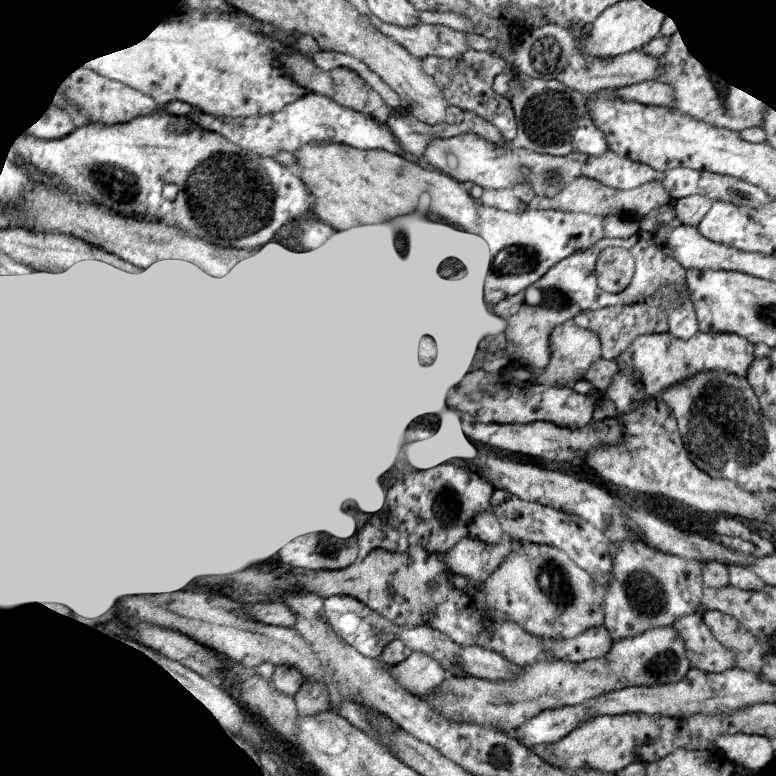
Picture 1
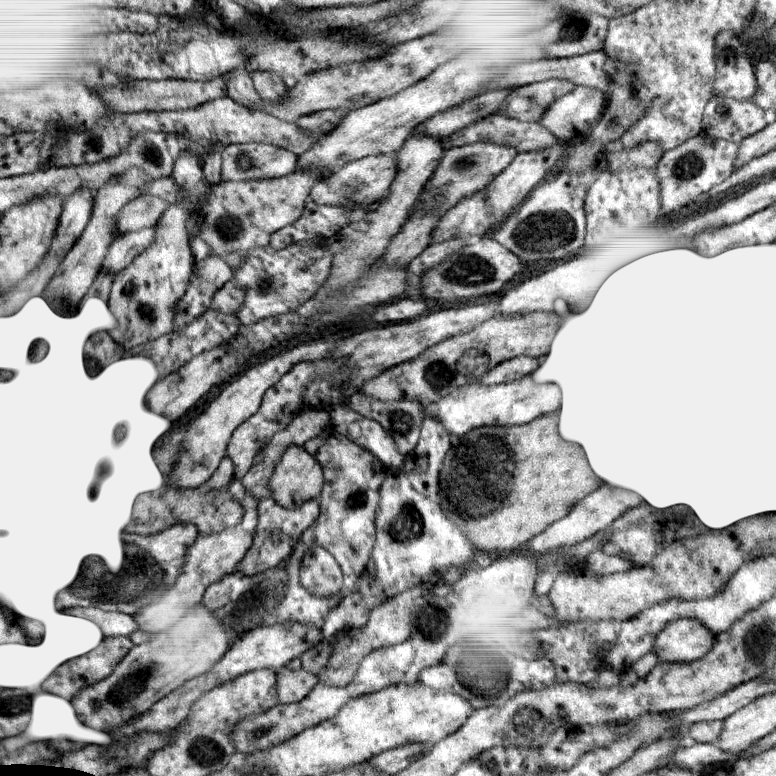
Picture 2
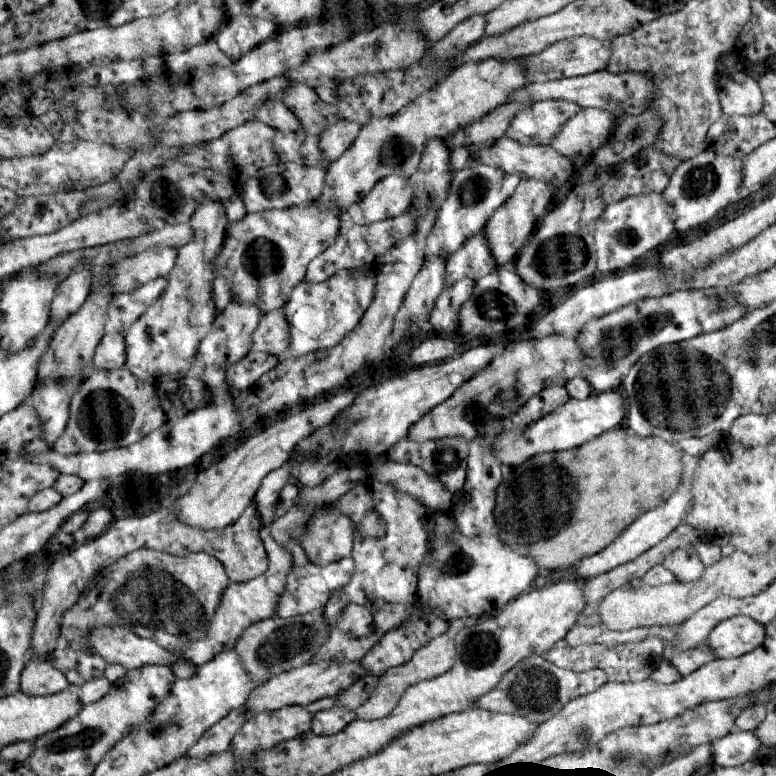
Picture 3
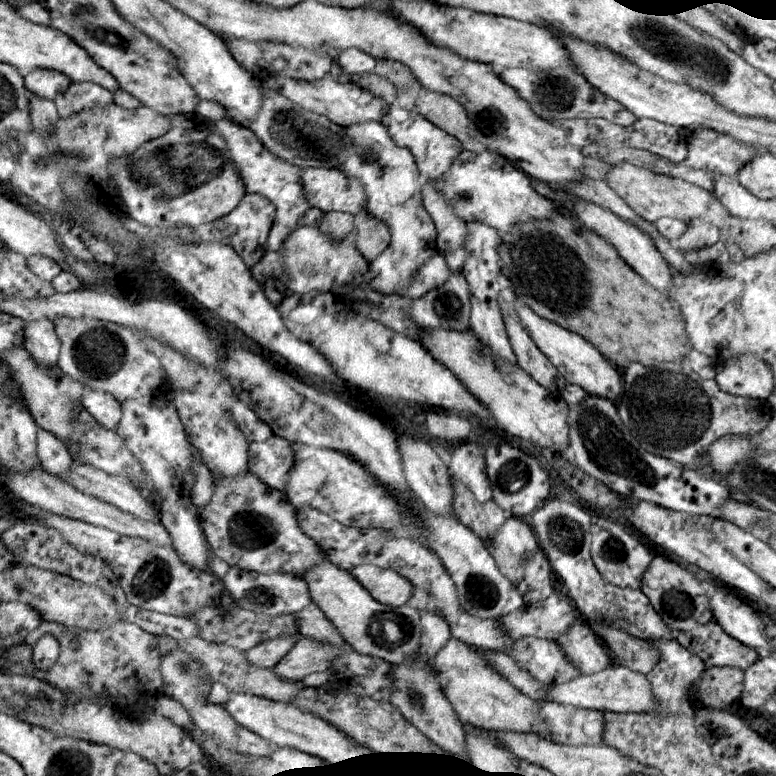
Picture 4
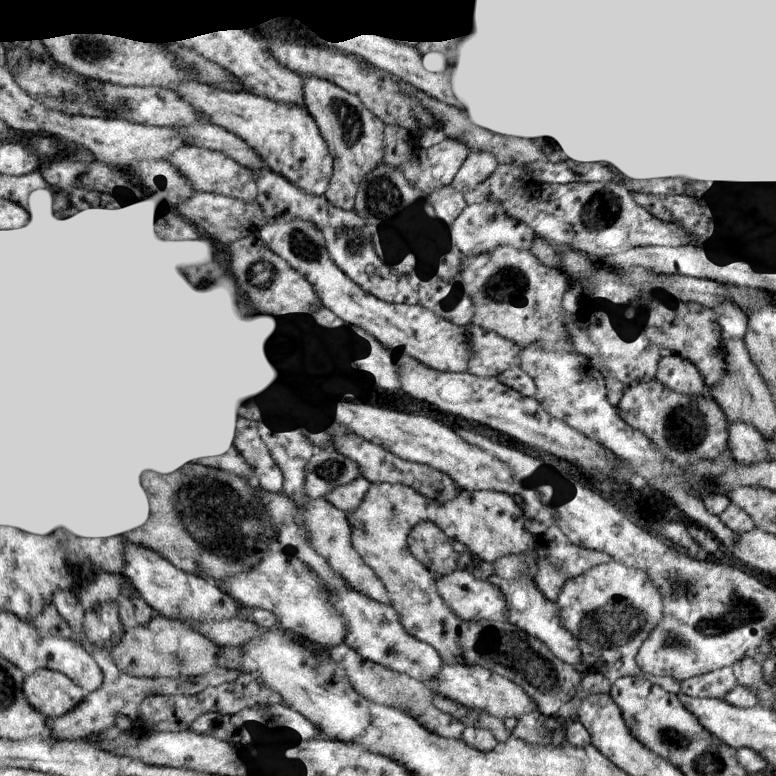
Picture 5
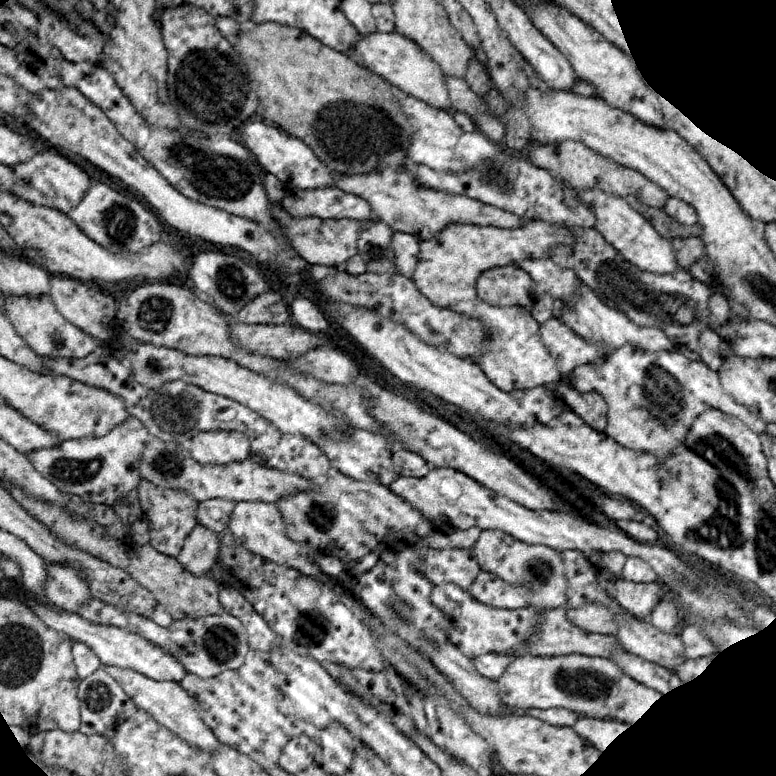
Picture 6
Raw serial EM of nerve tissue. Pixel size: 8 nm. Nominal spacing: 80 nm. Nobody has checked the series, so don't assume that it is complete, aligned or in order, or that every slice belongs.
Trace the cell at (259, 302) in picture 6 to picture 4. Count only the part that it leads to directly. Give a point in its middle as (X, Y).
(468, 463)

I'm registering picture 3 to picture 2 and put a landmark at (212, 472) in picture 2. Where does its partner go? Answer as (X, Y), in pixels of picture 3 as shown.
(240, 516)

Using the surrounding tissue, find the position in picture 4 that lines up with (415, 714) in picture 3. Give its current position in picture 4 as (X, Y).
(432, 62)

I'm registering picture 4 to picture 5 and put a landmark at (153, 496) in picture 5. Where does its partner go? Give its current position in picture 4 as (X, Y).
(618, 311)

